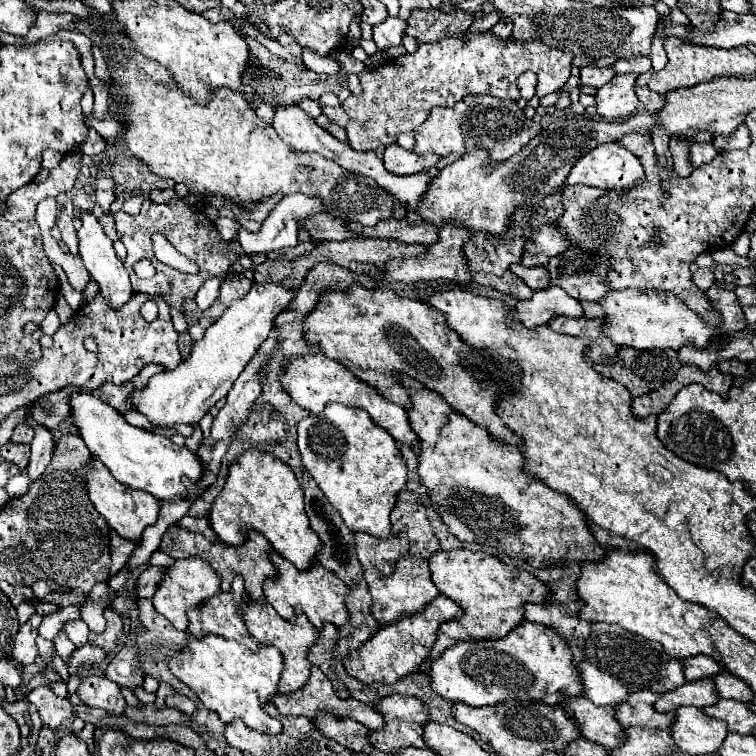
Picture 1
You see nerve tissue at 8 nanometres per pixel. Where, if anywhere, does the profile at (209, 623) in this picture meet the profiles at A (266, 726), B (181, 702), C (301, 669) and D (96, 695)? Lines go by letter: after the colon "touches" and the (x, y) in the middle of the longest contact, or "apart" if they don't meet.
A: touches (225, 639)
B: apart
C: touches (245, 621)
D: apart

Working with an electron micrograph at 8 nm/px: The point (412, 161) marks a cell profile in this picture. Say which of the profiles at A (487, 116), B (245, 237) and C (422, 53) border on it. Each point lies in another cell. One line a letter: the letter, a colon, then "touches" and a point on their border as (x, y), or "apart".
A: touches (426, 152)
B: apart
C: touches (386, 147)

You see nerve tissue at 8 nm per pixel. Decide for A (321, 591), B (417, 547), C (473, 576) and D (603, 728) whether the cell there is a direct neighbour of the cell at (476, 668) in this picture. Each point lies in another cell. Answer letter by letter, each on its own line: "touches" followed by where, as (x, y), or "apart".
A: apart
B: apart
C: touches (495, 638)
D: touches (573, 697)

